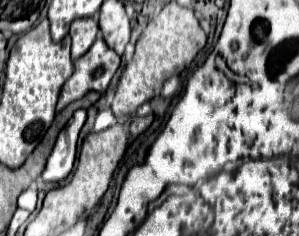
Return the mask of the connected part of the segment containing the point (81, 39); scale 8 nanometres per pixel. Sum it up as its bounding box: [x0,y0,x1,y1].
[70,18,98,60]

